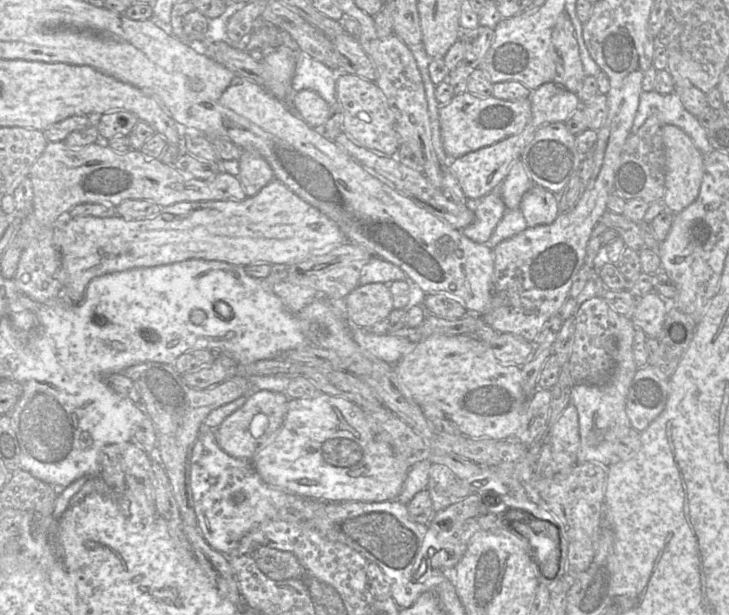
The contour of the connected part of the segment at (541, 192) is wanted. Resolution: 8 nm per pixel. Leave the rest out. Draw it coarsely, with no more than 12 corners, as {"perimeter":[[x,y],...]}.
{"perimeter":[[535,184],[519,209],[528,227],[551,224],[557,196]]}

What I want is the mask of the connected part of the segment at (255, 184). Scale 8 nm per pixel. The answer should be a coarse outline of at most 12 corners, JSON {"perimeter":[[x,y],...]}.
{"perimeter":[[242,150],[237,175],[247,197],[275,179],[258,152]]}

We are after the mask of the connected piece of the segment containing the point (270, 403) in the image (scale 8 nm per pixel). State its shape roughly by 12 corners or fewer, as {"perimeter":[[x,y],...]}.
{"perimeter":[[259,390],[214,430],[251,460],[283,425],[286,392]]}

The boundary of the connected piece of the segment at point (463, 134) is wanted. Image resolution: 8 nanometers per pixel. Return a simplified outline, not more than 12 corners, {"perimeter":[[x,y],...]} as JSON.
{"perimeter":[[465,91],[440,105],[445,153],[456,159],[522,131],[530,98]]}

